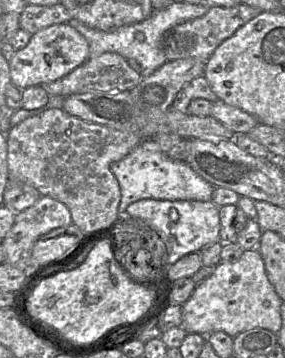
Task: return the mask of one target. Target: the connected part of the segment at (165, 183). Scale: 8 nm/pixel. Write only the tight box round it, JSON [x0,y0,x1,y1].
[110,140,216,217]

